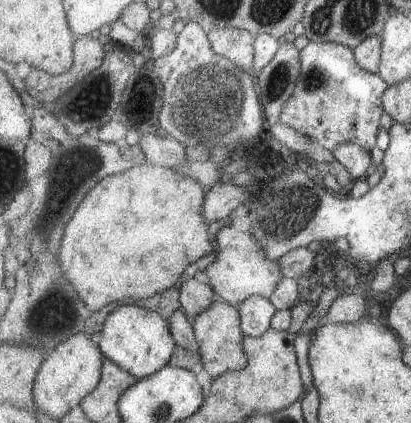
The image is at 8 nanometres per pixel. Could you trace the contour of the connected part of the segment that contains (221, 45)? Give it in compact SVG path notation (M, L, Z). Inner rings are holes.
M215 27L209 30L212 47L217 54L223 54L243 66L245 70L253 68L255 36L242 28Z

